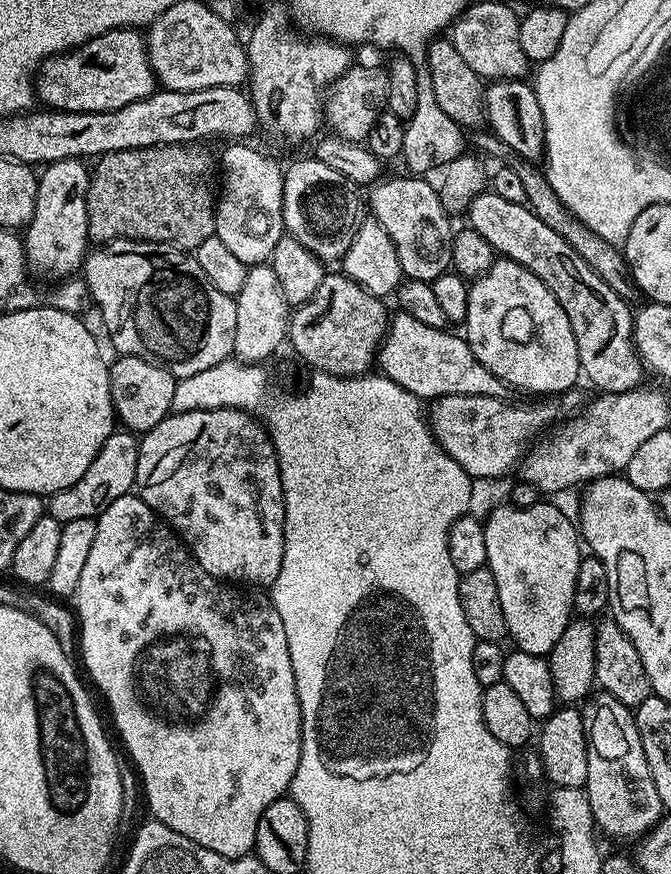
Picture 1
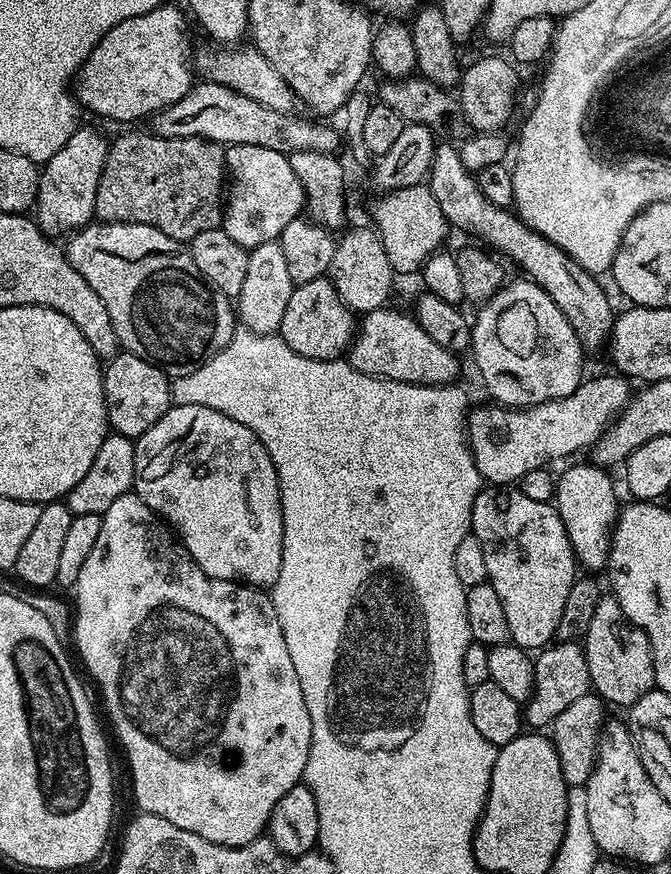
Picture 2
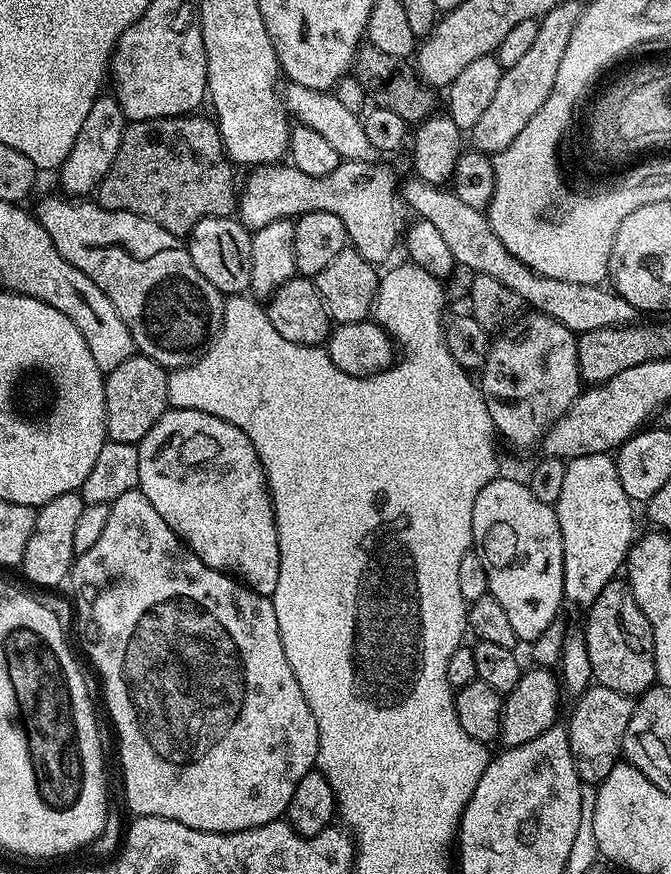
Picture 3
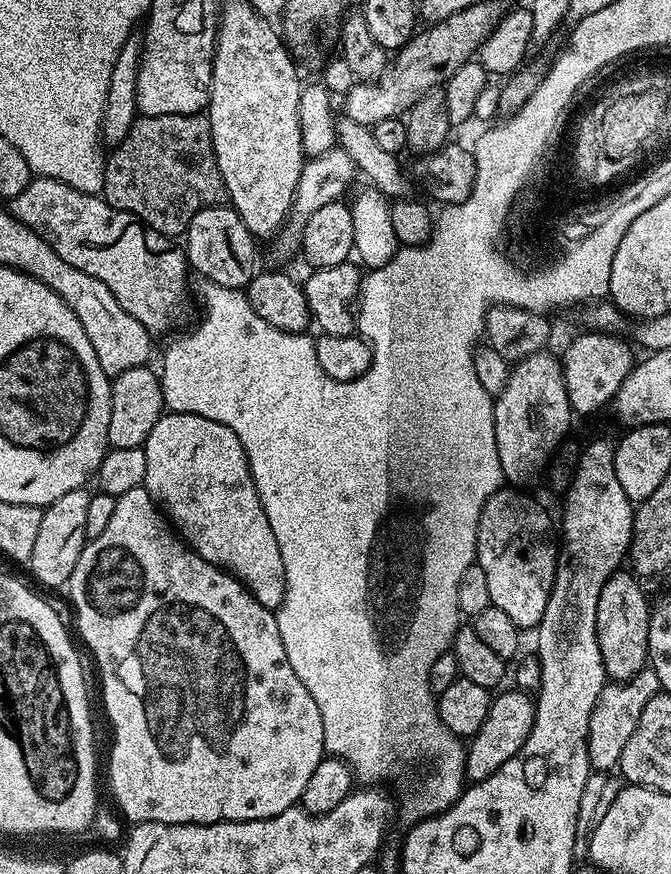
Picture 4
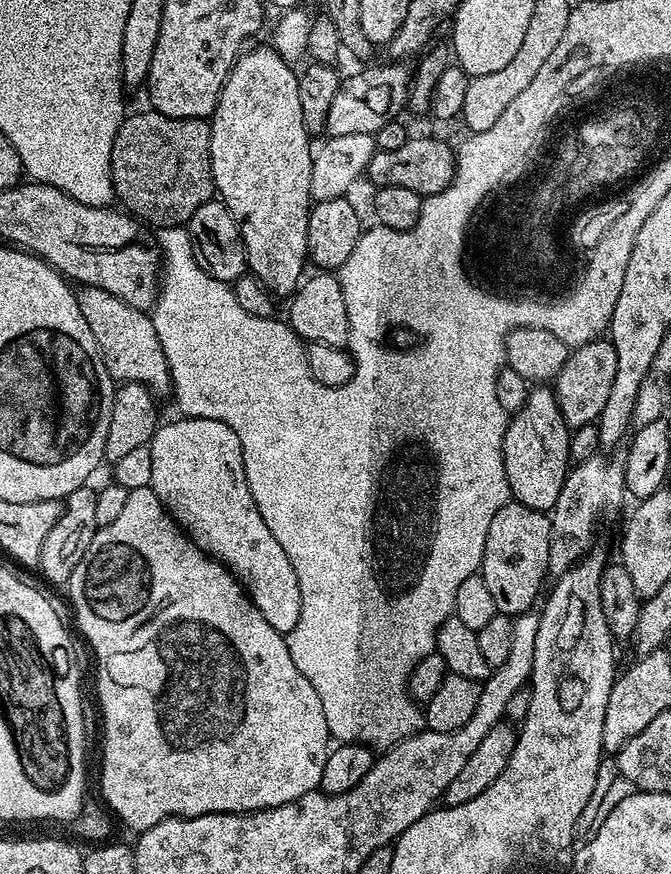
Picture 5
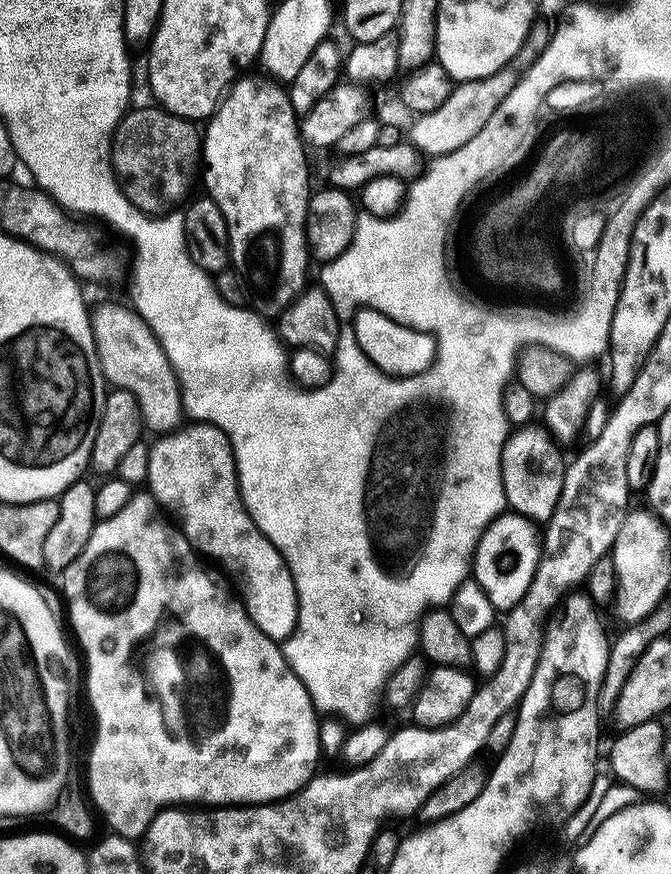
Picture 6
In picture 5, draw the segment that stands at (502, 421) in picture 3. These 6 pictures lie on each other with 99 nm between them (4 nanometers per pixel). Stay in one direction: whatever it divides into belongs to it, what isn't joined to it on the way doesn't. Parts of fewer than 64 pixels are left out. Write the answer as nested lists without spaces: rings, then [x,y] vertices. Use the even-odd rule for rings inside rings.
[[[529,388],[524,405],[513,416],[511,413],[504,429],[504,469],[511,499],[536,512],[547,513],[558,502],[564,478],[570,471],[570,429],[562,418],[553,389]]]

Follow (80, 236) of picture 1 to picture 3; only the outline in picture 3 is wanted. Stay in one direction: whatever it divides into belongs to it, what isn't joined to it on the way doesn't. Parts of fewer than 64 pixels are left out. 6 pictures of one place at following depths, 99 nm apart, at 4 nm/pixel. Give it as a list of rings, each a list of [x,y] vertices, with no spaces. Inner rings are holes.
[[[115,95],[97,96],[94,106],[90,106],[90,114],[86,114],[86,122],[82,122],[82,130],[78,130],[78,138],[74,138],[70,154],[66,154],[58,169],[60,184],[65,188],[61,189],[69,197],[84,198],[99,189],[106,170],[110,170],[114,162],[114,154],[118,154],[118,146],[122,142],[125,127],[126,117]]]

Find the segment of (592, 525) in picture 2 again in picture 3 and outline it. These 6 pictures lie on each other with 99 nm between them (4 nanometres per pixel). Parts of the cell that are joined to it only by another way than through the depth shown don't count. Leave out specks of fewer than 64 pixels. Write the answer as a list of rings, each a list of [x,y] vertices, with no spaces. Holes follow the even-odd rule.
[[[603,452],[582,454],[567,461],[564,485],[554,507],[562,530],[564,599],[569,605],[587,606],[602,594],[606,582],[617,579],[616,571],[625,567],[637,535],[636,520],[632,517],[634,502],[622,490],[615,459]]]

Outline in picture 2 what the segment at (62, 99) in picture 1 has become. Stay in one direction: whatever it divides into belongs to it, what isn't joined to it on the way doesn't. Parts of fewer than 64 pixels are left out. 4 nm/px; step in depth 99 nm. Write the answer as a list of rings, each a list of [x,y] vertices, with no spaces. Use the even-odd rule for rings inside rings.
[[[164,2],[144,16],[118,22],[98,42],[75,77],[77,101],[108,120],[140,120],[181,100],[194,83],[194,52],[188,49],[189,17],[180,8]]]

